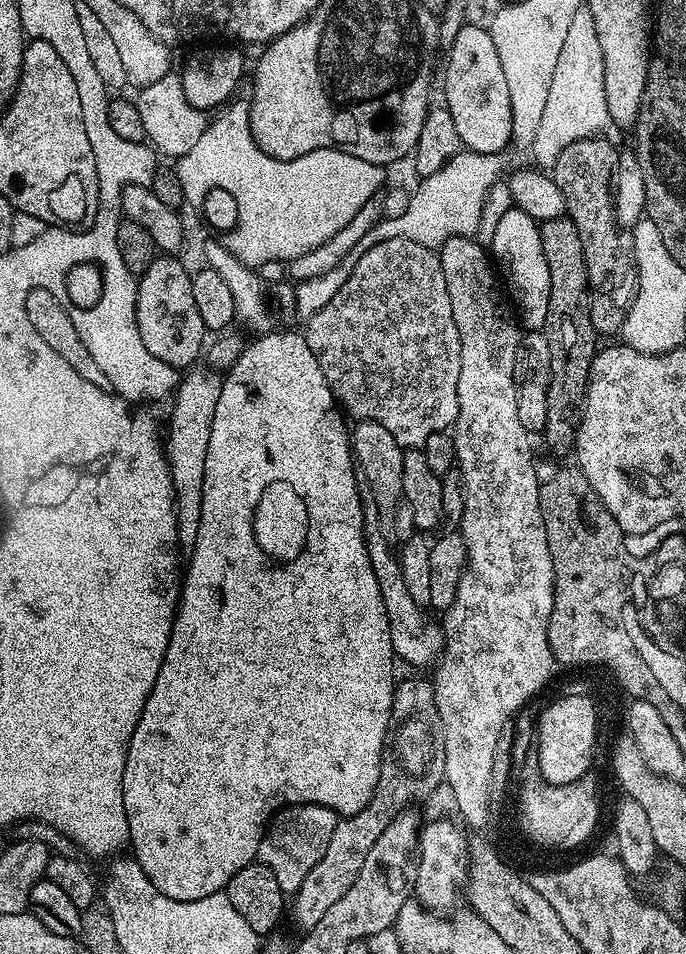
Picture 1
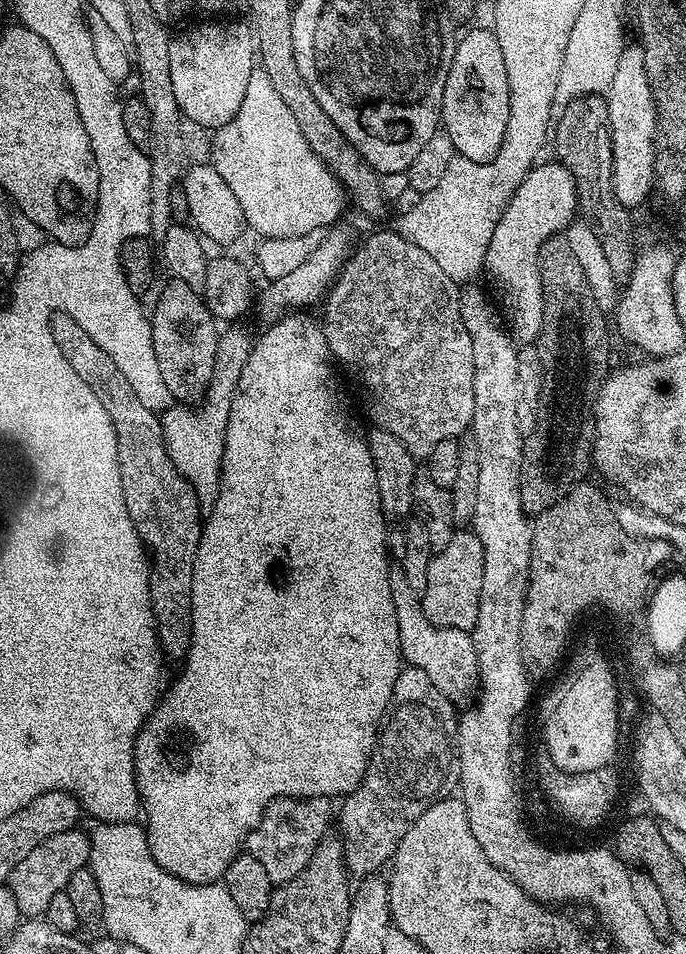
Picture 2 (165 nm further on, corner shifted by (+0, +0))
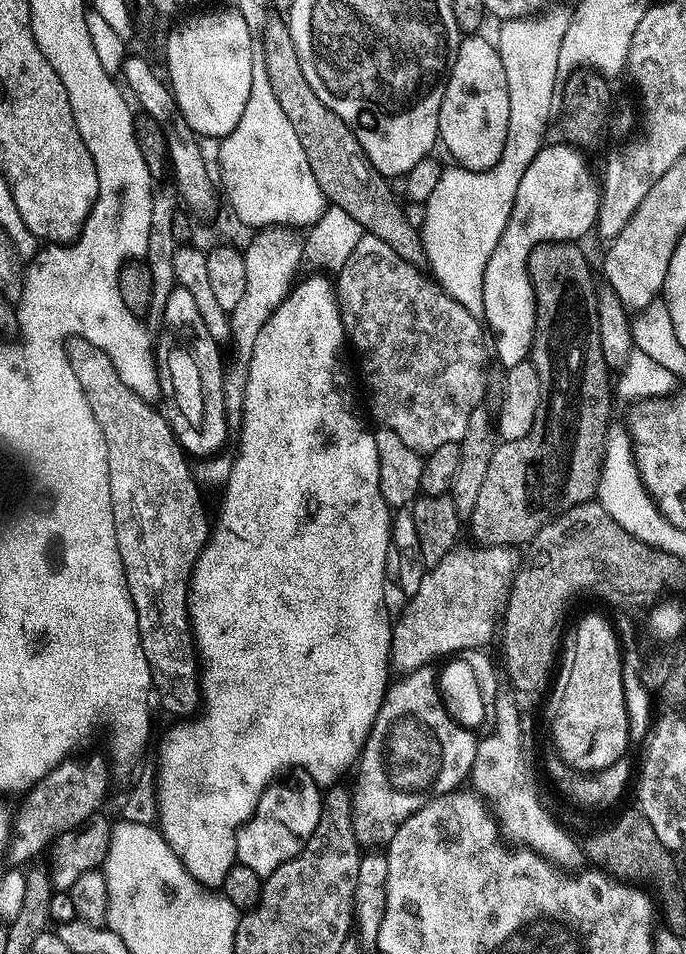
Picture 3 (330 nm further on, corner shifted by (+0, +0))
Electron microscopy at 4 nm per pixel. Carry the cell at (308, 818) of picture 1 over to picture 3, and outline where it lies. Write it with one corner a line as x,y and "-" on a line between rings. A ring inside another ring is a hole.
311,778
301,784
273,782
264,789
250,818
236,832
236,859
242,866
250,866
254,874
266,878
290,858
297,856
314,834
320,817
322,792

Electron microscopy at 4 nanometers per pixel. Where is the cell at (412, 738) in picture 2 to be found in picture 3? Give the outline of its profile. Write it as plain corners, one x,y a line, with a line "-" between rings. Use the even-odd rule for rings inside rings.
429,666
427,668
419,668
413,672
407,673
403,678
391,685
387,689
387,693
384,696
384,701
382,706
378,710
376,715
376,721
372,723
372,729
368,735
368,740
364,744
364,749
360,752
360,758
358,761
358,769
360,768
360,773
356,776
356,788
351,789
352,793
352,821
354,822
354,832
356,834
356,840
362,846
376,846
376,844
381,840
381,842
387,842
392,839
393,834
400,828
402,822
406,822
406,818
413,816
415,812
418,811
422,806
426,806
433,800
435,796
445,796
447,792
455,792
461,787
460,784
469,779
472,767
474,766
474,754
476,753
476,746
478,743
477,737
469,729
464,728
458,722
454,720
447,713
446,706
443,704
443,698
440,696
440,692
437,688
437,669
435,667

